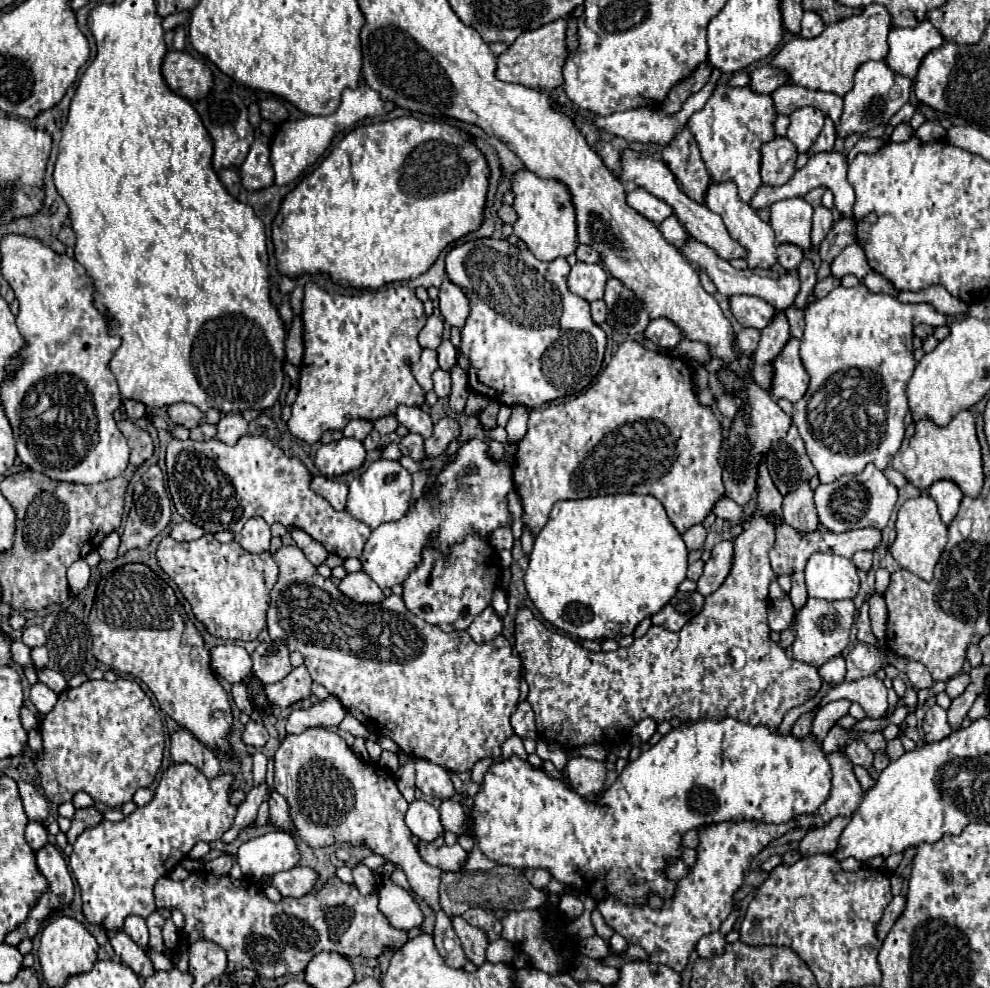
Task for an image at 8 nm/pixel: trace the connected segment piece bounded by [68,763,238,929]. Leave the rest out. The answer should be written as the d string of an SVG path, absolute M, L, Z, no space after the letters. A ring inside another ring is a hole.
M174 763L162 773L162 779L154 789L154 797L148 805L138 807L118 823L102 819L98 825L84 829L74 843L72 855L68 857L70 869L80 885L84 917L94 925L102 925L104 929L120 929L128 915L148 917L152 911L156 911L152 895L154 883L160 877L170 875L170 871L188 855L188 851L198 841L218 841L224 831L234 823L238 807L230 803L232 783L234 775L230 773L220 773L214 779L206 779L194 765Z

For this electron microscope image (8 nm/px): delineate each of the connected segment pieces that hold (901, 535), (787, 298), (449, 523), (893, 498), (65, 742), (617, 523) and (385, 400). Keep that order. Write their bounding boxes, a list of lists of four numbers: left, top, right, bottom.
[[890,493,948,581],[660,217,800,311],[360,439,514,589],[814,463,898,533],[36,679,164,807],[524,495,688,641],[288,281,428,443]]

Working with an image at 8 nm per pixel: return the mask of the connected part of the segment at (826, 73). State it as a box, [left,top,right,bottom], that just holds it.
[772,5,892,95]

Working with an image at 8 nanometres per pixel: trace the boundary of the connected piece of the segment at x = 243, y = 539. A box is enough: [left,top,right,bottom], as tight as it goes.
[236,517,270,553]

